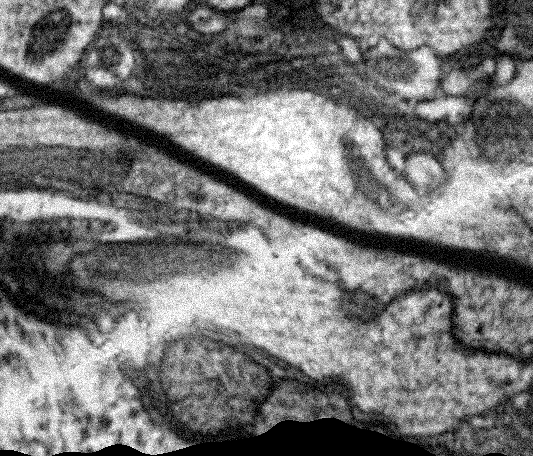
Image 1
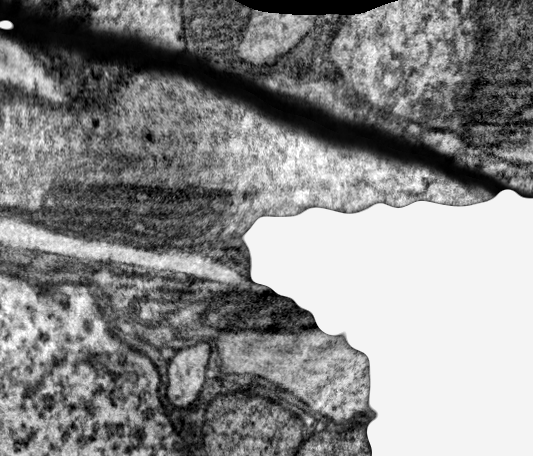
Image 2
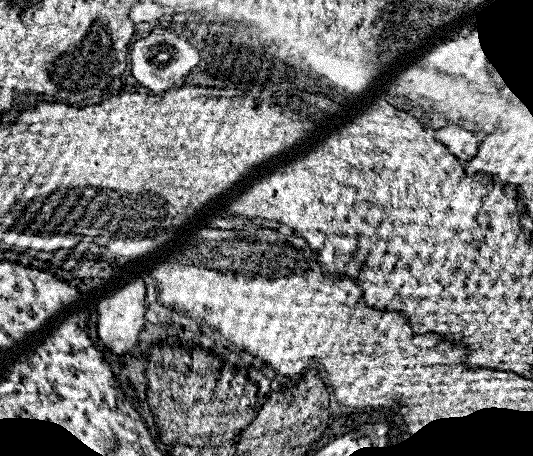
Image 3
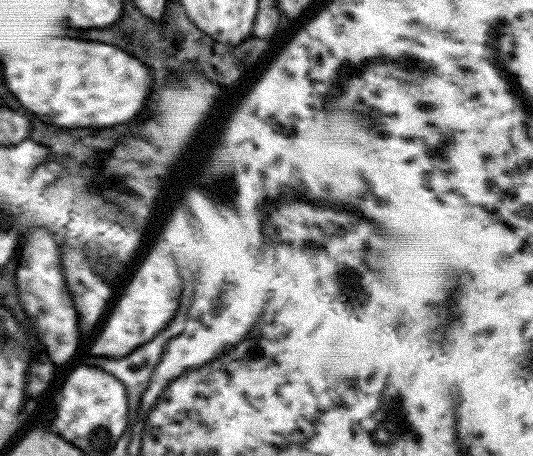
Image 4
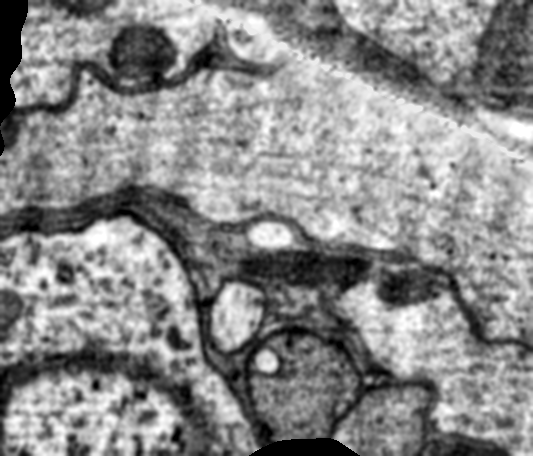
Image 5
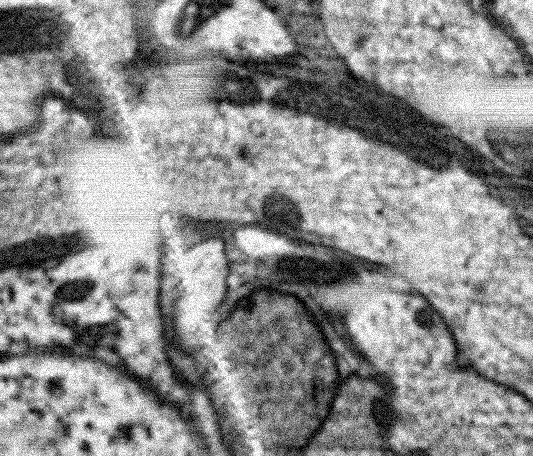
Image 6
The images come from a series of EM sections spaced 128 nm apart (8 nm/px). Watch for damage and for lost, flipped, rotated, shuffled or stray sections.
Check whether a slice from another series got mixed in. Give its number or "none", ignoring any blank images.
4

